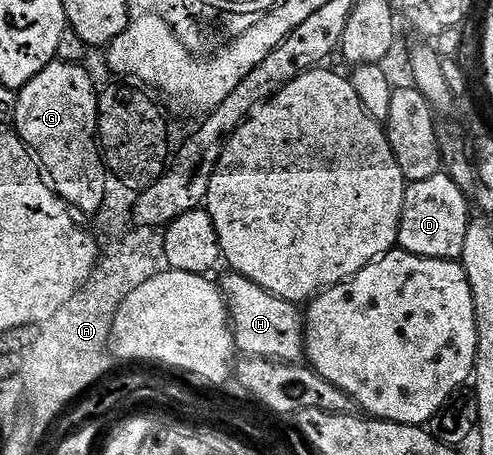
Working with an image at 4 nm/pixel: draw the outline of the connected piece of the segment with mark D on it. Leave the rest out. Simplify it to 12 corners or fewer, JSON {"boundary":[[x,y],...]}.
{"boundary":[[442,172],[409,183],[397,245],[417,258],[453,259],[472,219]]}

